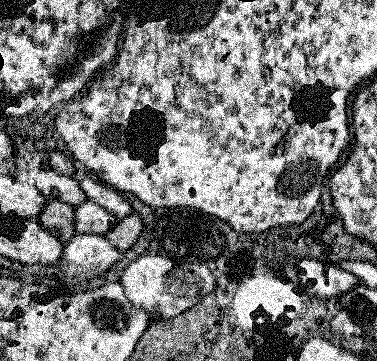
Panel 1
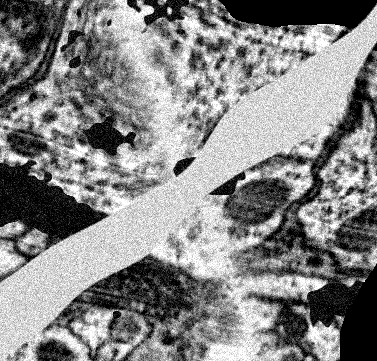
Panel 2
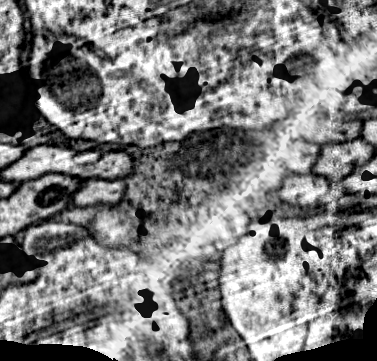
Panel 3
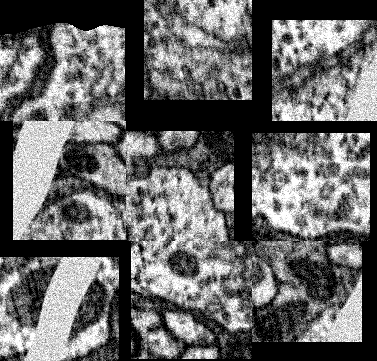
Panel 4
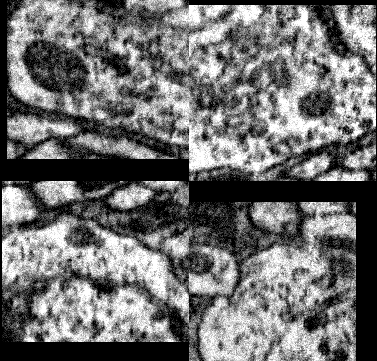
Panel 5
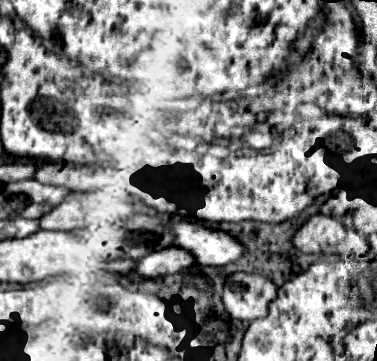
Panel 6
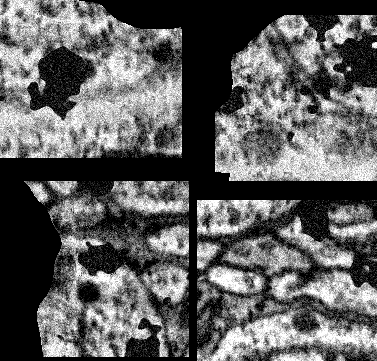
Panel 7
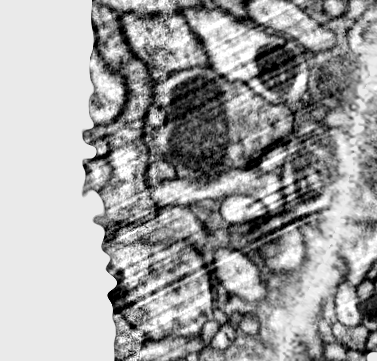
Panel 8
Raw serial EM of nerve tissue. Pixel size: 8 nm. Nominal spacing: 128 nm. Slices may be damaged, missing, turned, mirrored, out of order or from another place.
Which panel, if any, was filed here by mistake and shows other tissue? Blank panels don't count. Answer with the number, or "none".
8

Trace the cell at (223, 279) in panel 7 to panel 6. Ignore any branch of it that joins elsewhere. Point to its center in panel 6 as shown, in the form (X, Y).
(169, 261)

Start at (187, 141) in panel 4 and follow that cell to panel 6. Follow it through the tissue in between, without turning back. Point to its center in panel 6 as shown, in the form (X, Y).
(325, 235)

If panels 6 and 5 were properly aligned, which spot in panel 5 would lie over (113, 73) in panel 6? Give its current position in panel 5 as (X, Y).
(104, 19)

